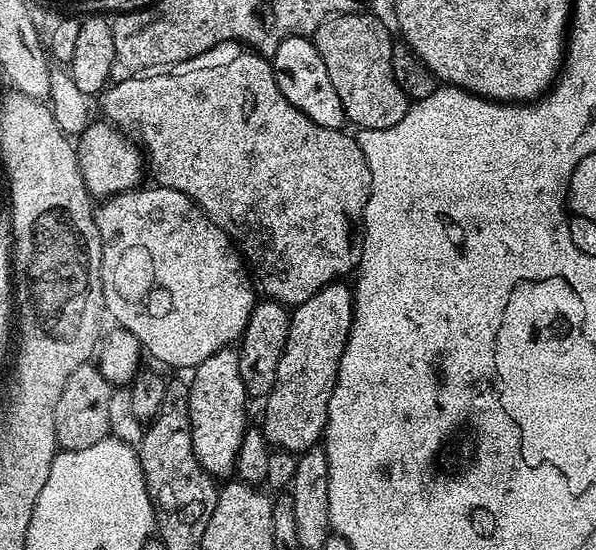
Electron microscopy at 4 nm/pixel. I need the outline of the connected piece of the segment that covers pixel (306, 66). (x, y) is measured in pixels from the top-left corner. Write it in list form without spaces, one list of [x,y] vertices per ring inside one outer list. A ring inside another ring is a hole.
[[[304,35],[287,37],[275,49],[271,56],[275,81],[279,85],[279,93],[302,111],[315,125],[323,125],[327,129],[342,130],[346,126],[343,101],[339,101],[339,93],[335,93],[335,85],[331,85],[331,76],[327,73],[327,65],[323,65],[323,57],[319,57],[319,49],[312,38]]]

